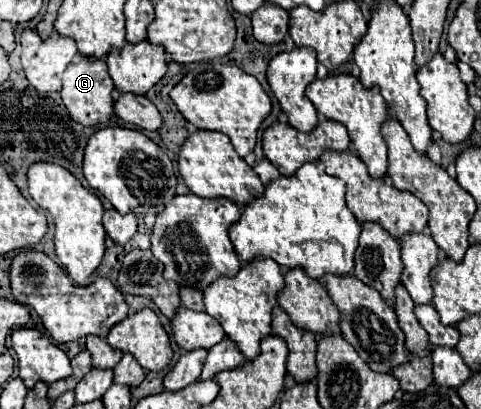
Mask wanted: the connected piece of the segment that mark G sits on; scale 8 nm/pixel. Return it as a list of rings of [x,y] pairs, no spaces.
[[[82,56],[82,58],[76,58],[72,64],[68,64],[60,94],[70,116],[74,116],[74,120],[86,126],[96,126],[96,124],[106,124],[108,118],[112,116],[112,104],[114,104],[112,90],[114,90],[114,82],[110,80],[104,58]]]

